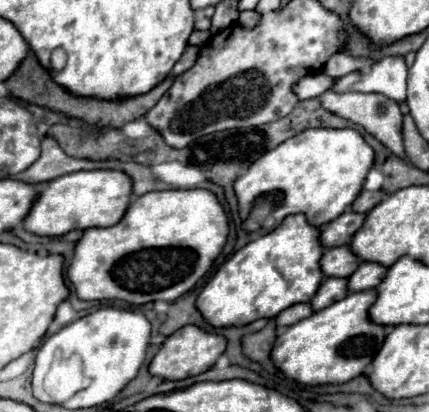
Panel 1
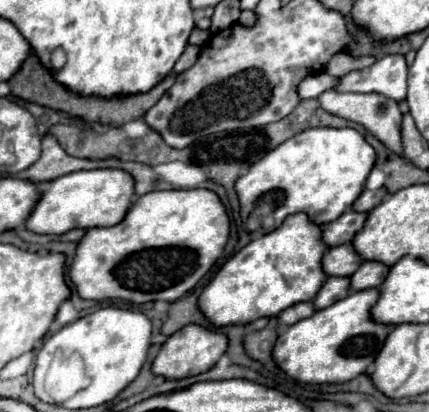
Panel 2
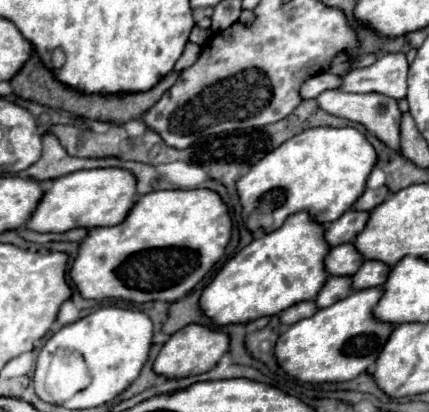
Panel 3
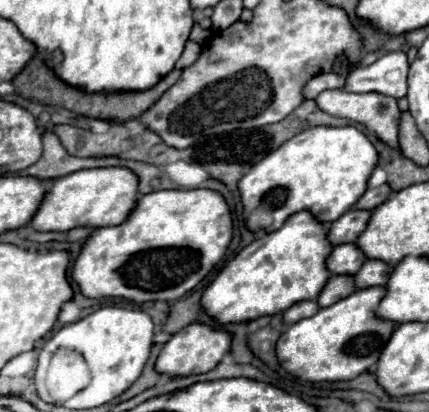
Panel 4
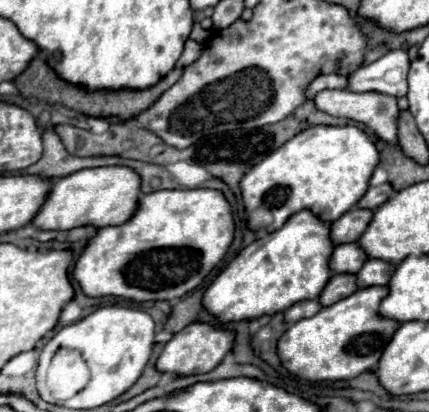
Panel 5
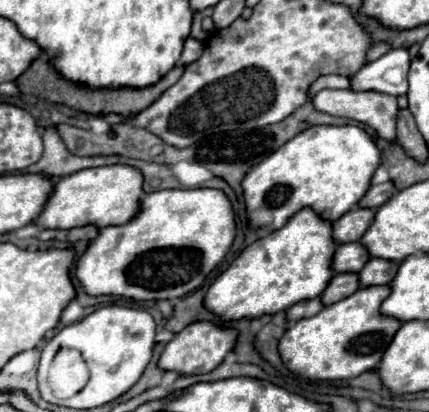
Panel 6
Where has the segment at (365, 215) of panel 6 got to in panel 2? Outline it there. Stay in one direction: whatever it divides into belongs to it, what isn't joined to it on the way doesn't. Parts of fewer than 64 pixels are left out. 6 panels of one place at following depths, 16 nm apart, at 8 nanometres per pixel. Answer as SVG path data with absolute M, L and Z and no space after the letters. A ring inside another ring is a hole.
M356 210L344 212L338 220L324 226L324 242L330 248L352 242L354 236L364 228L366 218L368 218L366 212L356 212Z

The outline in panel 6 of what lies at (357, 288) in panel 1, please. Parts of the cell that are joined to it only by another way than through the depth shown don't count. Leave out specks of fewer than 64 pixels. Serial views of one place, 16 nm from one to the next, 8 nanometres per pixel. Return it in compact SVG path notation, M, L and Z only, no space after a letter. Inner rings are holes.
M370 258L370 262L360 270L360 286L372 286L372 284L390 284L392 276L396 276L396 262L384 260L384 258Z

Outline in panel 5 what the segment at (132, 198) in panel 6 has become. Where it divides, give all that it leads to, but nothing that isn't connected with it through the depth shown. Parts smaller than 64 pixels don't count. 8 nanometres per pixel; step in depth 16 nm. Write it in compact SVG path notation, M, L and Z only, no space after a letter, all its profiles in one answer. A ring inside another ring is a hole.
M104 166L74 172L72 176L64 176L52 184L46 202L32 224L42 230L70 230L76 226L104 228L124 224L138 208L142 194L140 184L140 174L128 166Z

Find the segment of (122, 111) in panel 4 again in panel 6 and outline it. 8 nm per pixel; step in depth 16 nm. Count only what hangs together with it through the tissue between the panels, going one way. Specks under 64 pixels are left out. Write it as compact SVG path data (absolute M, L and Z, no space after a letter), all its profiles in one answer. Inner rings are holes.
M42 54L40 58L36 58L32 62L32 66L16 80L16 86L18 90L24 94L24 96L36 96L36 98L42 98L46 102L52 102L52 104L64 104L64 106L70 106L74 110L84 110L84 112L90 112L90 114L100 114L100 112L116 112L116 114L122 114L122 116L130 116L130 114L136 114L144 108L148 108L164 90L168 90L172 84L178 82L178 78L182 76L184 68L180 66L174 66L172 72L168 72L160 82L148 86L148 88L88 88L84 84L76 84L76 82L70 82L66 80L64 76L60 76L60 72L56 72L56 68L50 64L48 56Z

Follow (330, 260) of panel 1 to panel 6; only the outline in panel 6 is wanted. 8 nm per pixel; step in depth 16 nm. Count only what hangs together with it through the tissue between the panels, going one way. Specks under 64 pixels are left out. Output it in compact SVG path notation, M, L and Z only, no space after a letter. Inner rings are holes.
M350 242L350 244L340 244L336 254L334 254L334 262L332 268L336 272L360 272L360 268L372 258L366 252L366 260L364 260L364 246L360 242Z

